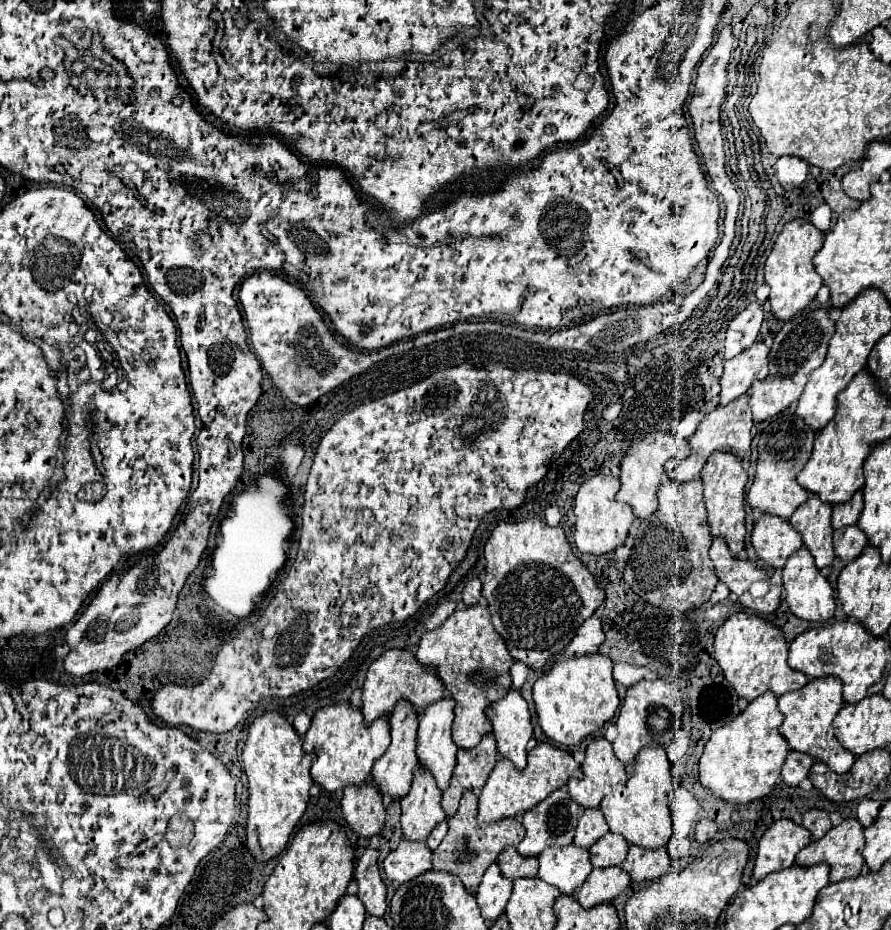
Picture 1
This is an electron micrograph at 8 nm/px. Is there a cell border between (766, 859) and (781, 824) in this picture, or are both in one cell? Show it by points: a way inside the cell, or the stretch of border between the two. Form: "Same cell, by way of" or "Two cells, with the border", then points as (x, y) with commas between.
Same cell, by way of (773, 863)

